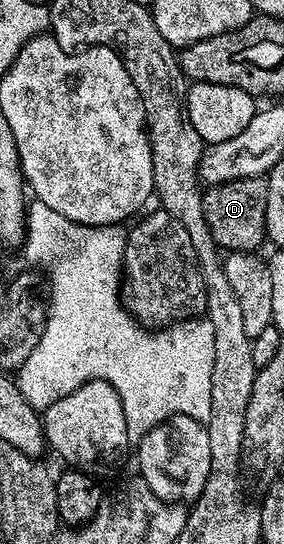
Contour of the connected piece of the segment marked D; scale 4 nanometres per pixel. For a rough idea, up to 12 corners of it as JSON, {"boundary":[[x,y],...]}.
{"boundary":[[267,181],[217,184],[203,213],[223,250],[265,244]]}

